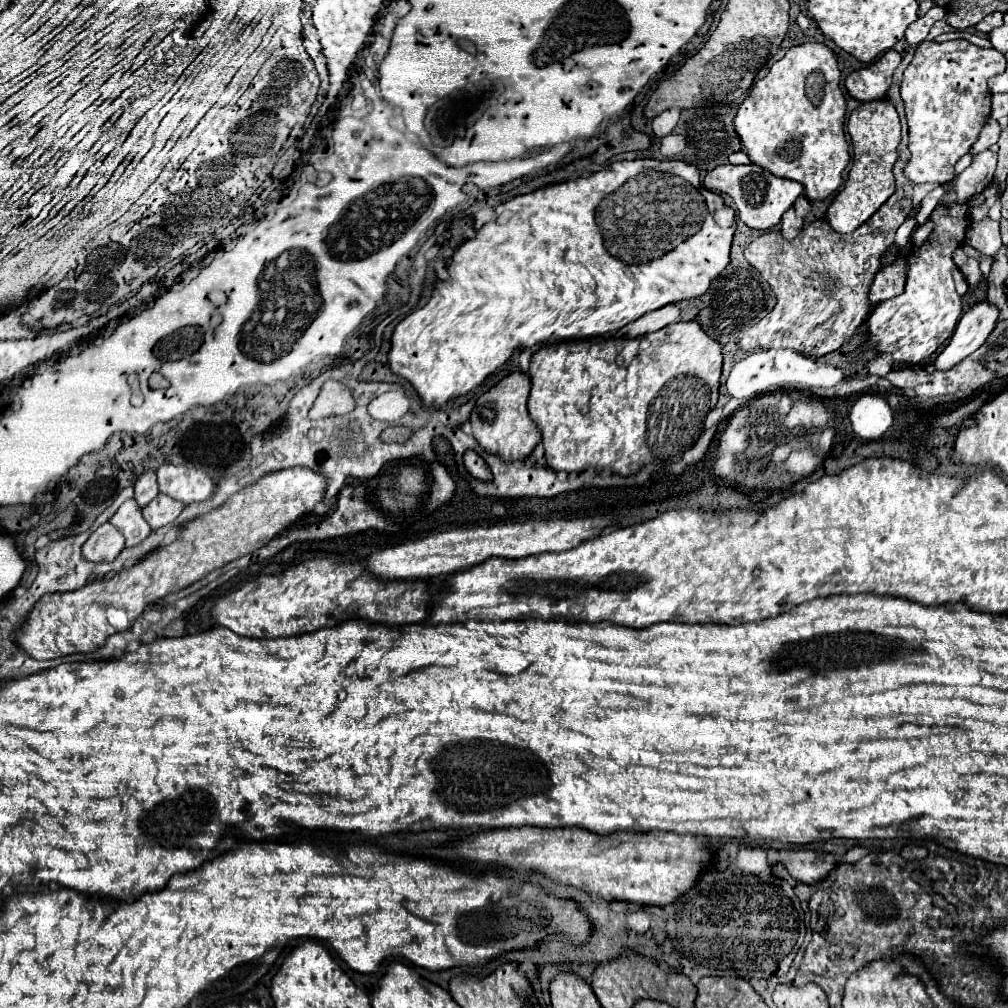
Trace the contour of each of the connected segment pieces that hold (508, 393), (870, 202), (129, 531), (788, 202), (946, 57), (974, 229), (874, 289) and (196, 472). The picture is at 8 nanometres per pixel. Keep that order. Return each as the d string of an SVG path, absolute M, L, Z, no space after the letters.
M512 373L504 377L496 387L478 397L476 407L470 417L472 435L480 447L492 455L498 455L502 461L518 461L530 457L536 445L542 441L540 431L528 417L526 401L530 393L530 377L526 373Z
M888 99L862 103L852 111L848 119L848 133L852 137L854 161L848 171L848 179L832 199L826 221L838 233L852 233L860 223L868 221L876 209L894 193L892 165L896 161L896 145L900 143L900 121L894 105Z
M128 499L128 501L116 511L116 515L110 519L110 523L112 523L114 527L118 527L120 533L124 535L126 547L138 545L140 541L144 541L144 539L152 533L150 525L144 521L144 517L142 517L142 513L140 513L140 509L138 509L138 505L136 505L134 499Z
M750 163L750 165L720 165L712 171L708 171L708 175L704 177L704 187L714 193L730 195L738 207L740 219L752 229L774 227L780 221L780 217L784 215L784 211L788 211L794 205L794 201L804 193L804 187L800 183L774 177L772 173L760 169L754 163Z
M966 39L918 45L900 87L910 129L910 161L904 167L904 177L918 185L942 185L954 179L956 161L970 153L990 117L988 79L1004 73L1004 69L1006 59L996 49L976 47Z
M986 217L984 221L972 223L968 229L968 235L966 235L966 245L978 249L984 255L994 257L1002 247L998 223L992 221L990 217Z
M898 259L890 267L884 267L876 273L876 281L870 287L870 305L888 301L904 291L904 261Z
M164 463L158 469L158 489L162 495L168 495L182 505L192 505L206 501L214 491L214 483L198 467Z

